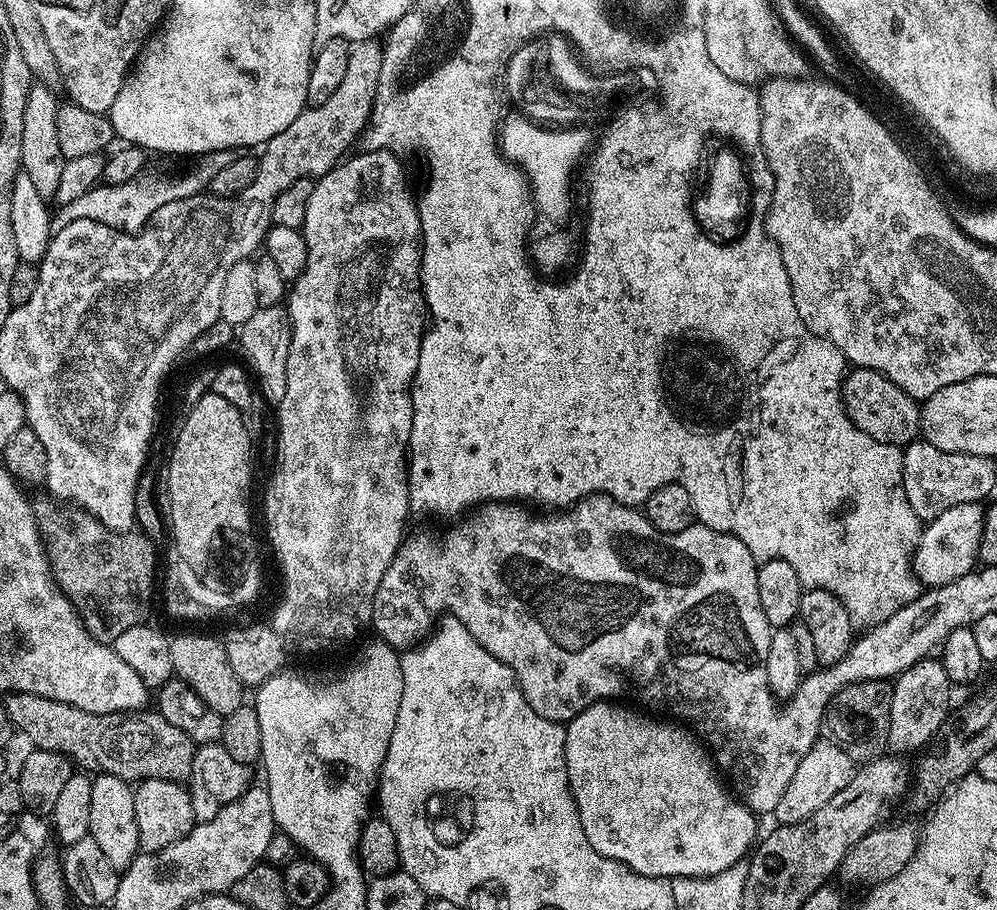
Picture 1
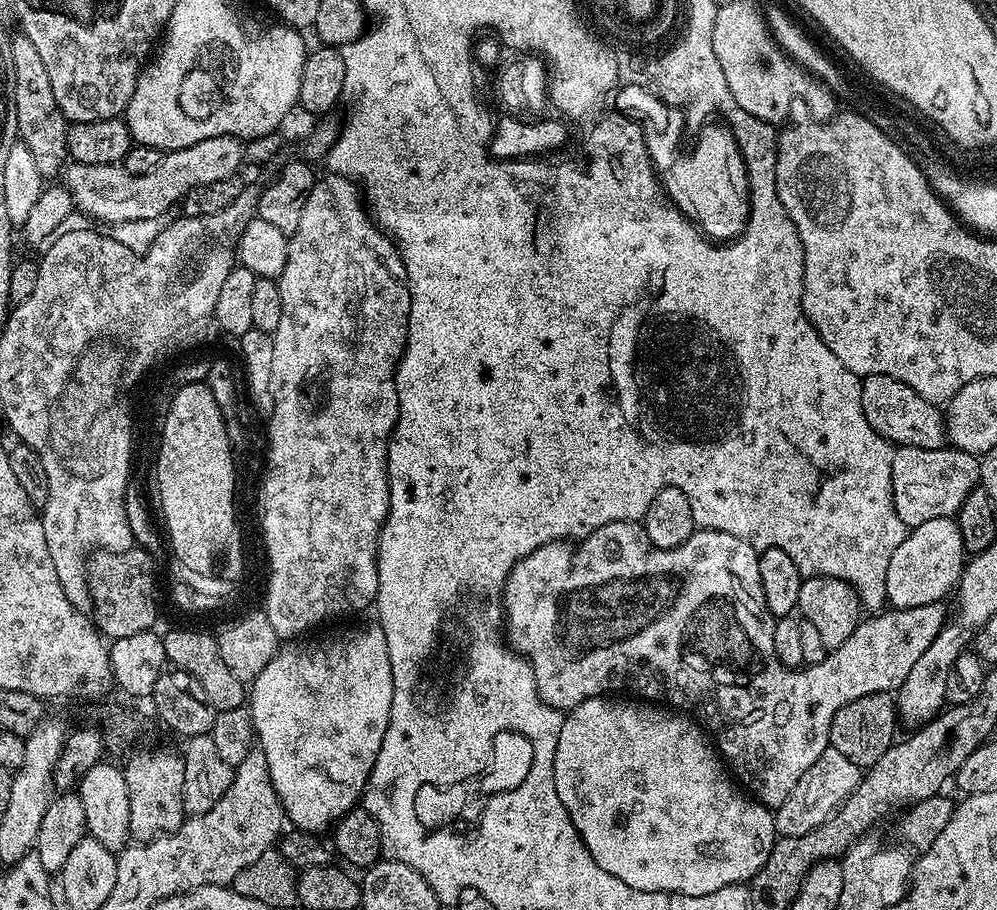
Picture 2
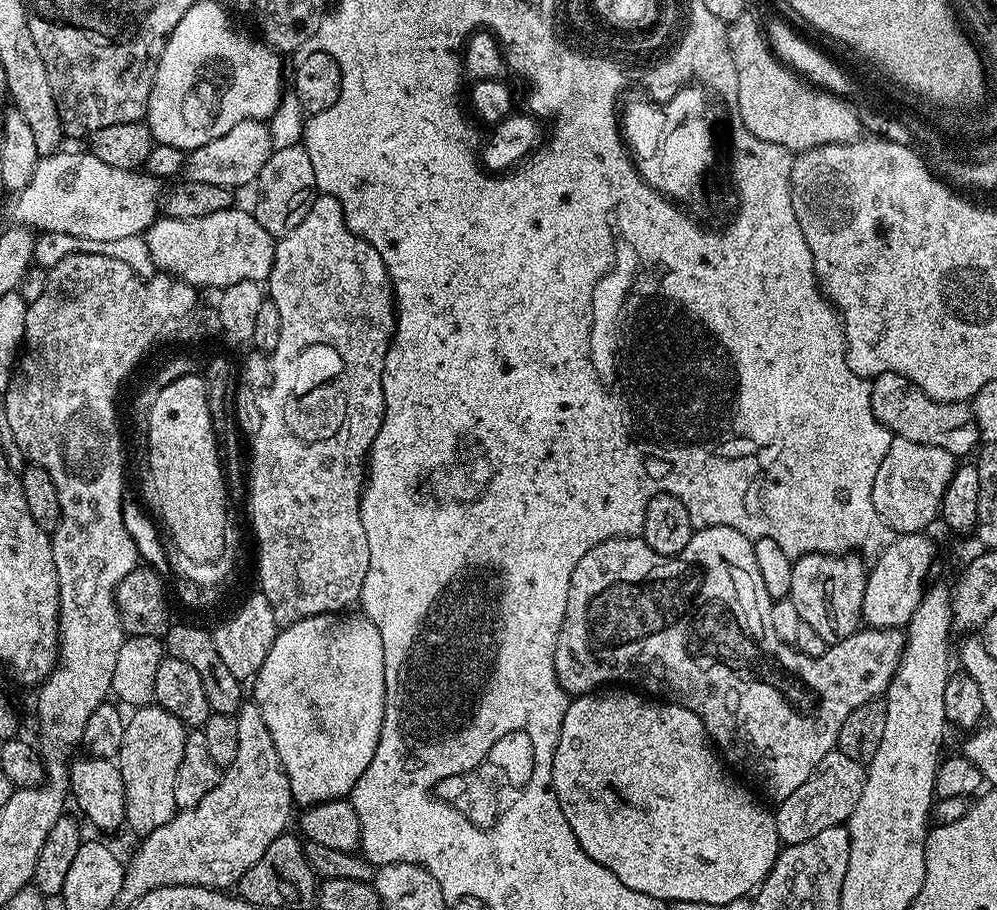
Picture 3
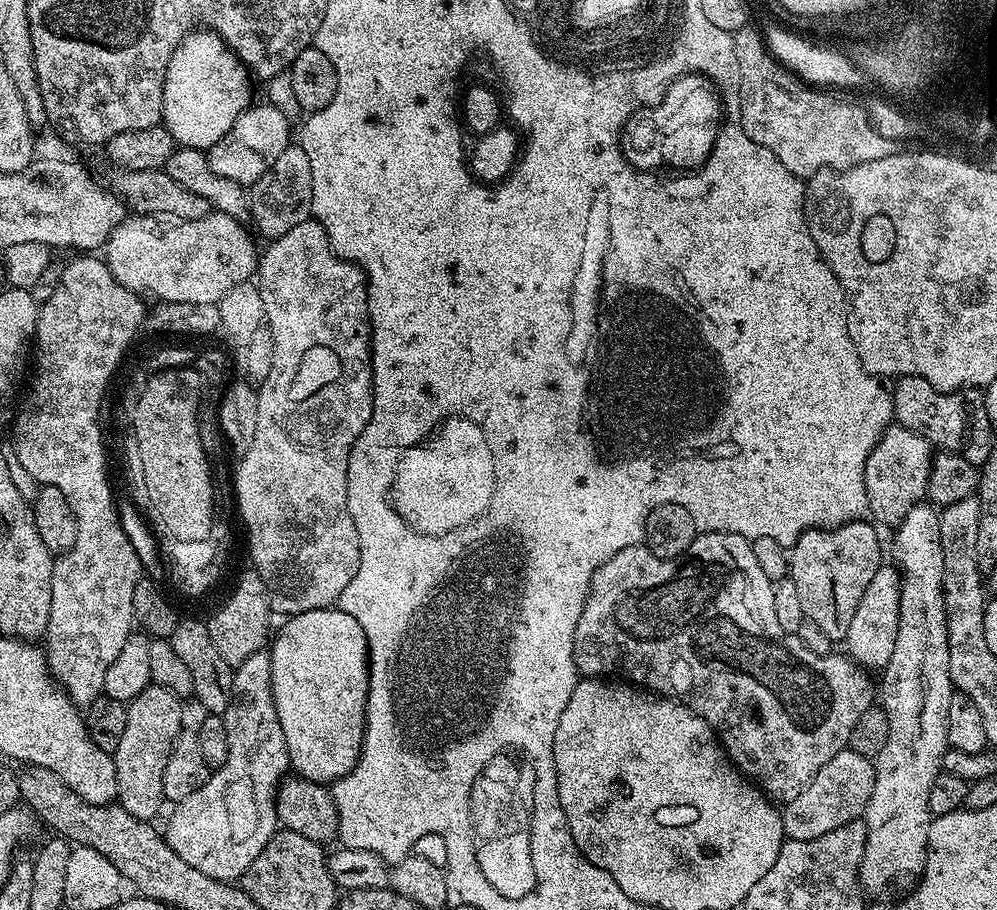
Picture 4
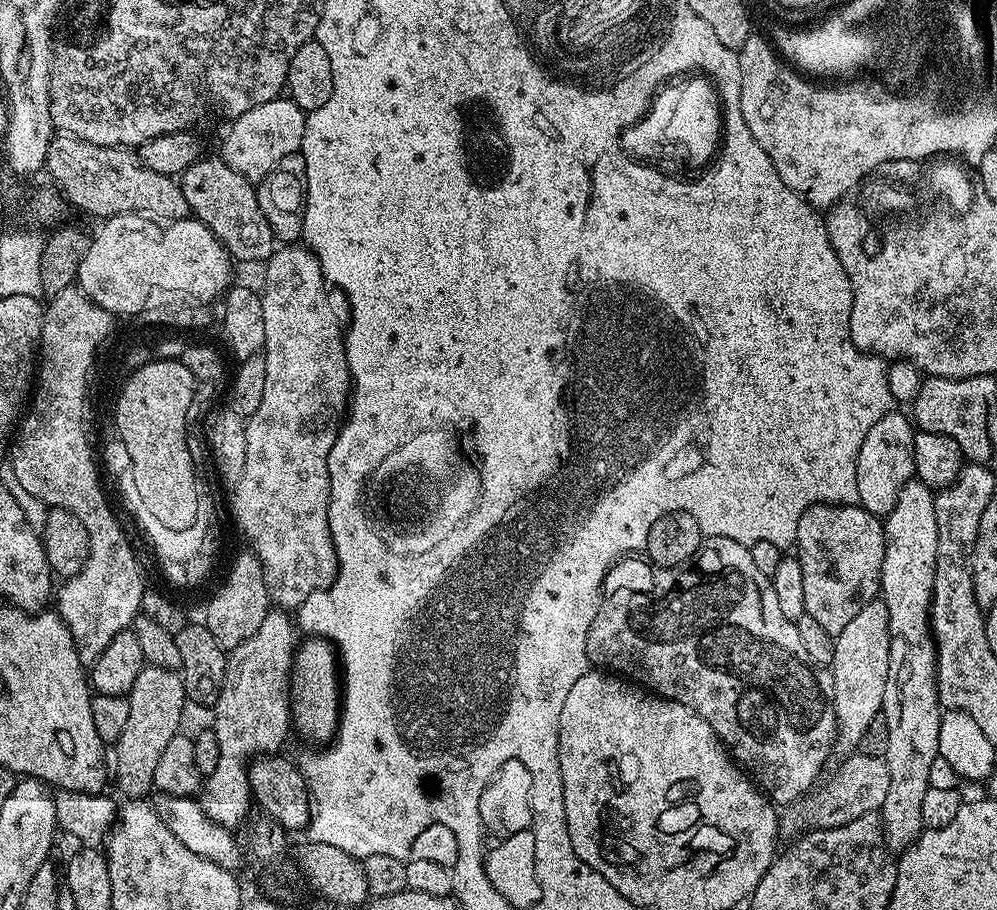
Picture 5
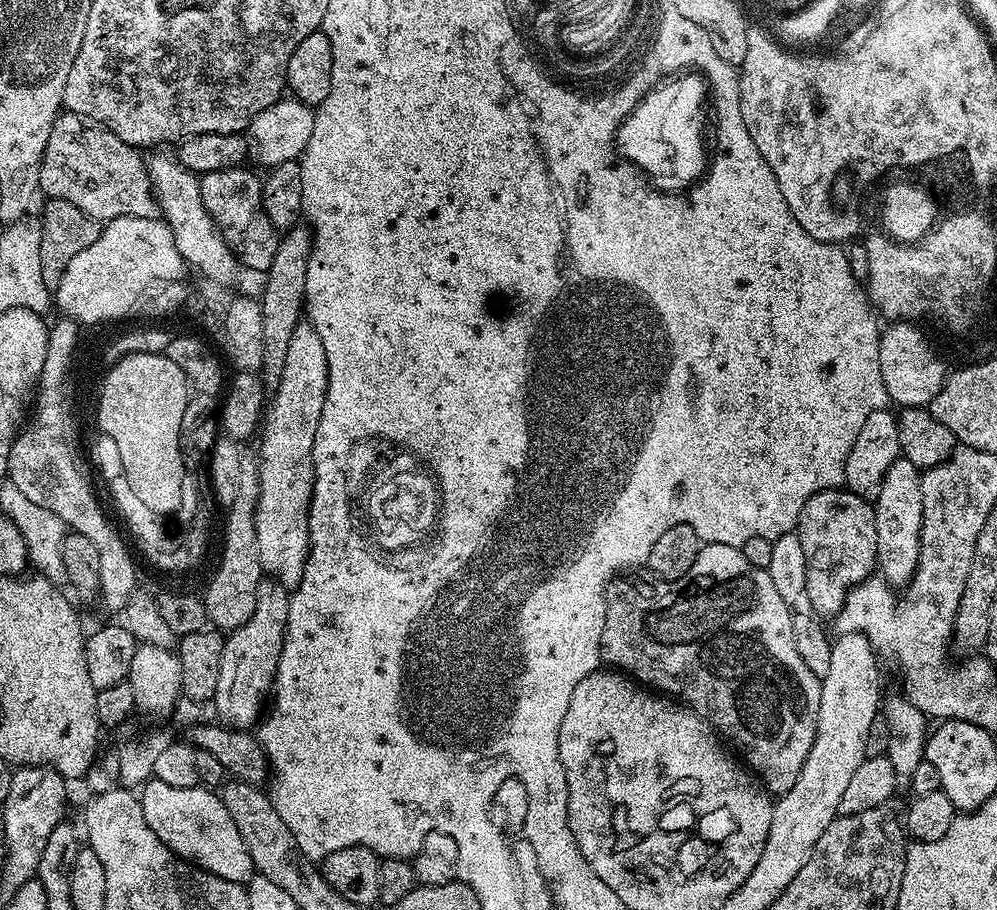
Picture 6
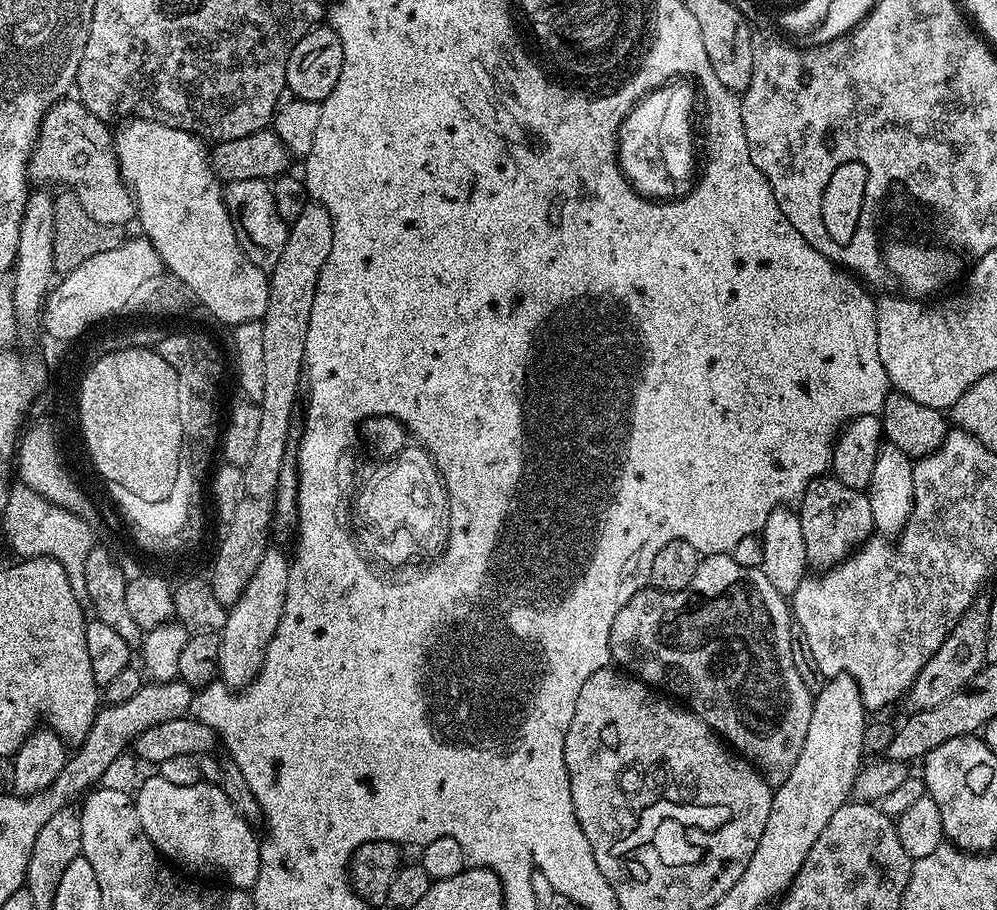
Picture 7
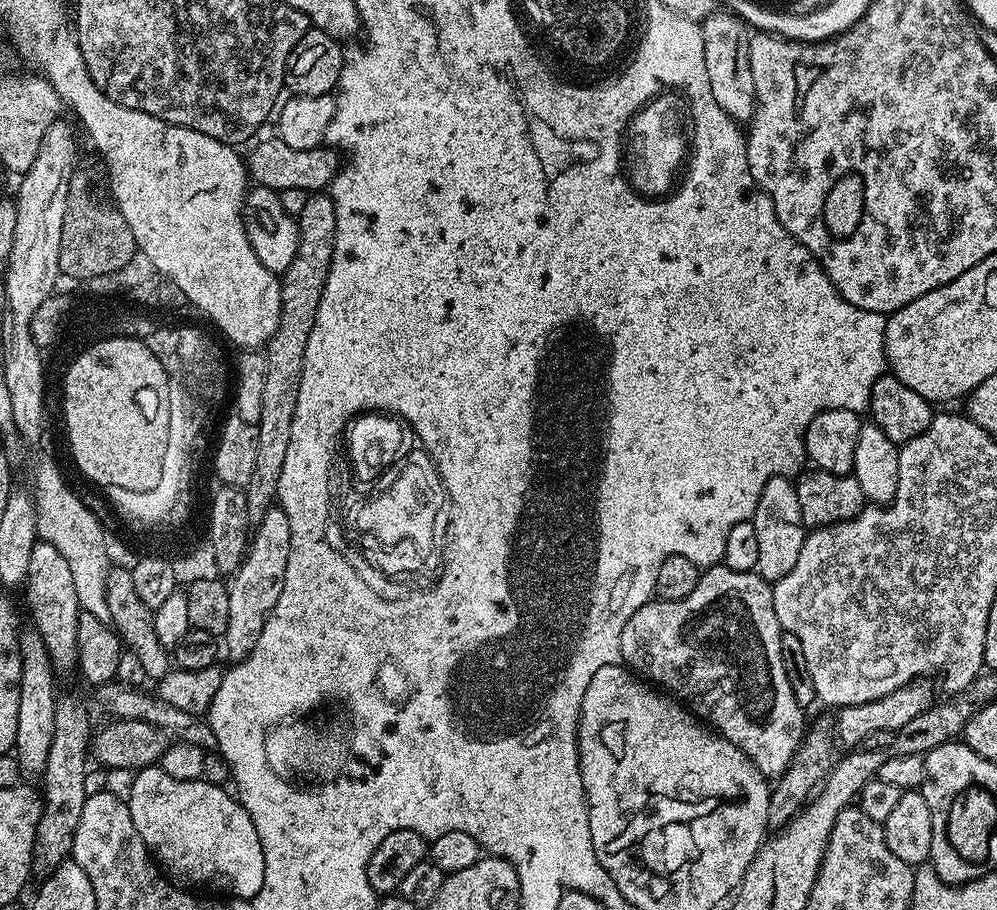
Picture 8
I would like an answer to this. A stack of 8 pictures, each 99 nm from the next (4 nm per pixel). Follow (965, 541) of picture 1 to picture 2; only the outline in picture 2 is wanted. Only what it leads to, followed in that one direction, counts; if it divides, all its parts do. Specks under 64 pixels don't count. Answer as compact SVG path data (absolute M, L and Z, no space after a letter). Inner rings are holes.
M950 516L930 518L909 531L908 537L890 554L890 566L886 569L884 595L892 608L913 608L927 604L939 604L960 582L964 573L966 553L960 527Z

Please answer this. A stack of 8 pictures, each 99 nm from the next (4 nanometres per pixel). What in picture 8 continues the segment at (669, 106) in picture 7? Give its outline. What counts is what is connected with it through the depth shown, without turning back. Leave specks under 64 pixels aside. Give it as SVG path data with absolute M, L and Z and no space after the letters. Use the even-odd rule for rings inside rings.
M661 94L656 99L649 100L633 116L630 125L630 139L626 144L627 151L628 148L632 151L630 183L633 189L645 198L667 197L673 191L678 173L686 160L686 132L680 129L680 112L676 109L675 102L668 96L671 95Z

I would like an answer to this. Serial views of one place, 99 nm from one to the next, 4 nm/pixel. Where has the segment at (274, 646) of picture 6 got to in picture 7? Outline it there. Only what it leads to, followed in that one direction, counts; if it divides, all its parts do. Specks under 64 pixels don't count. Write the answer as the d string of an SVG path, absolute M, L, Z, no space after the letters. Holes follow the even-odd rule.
M270 546L266 554L262 554L262 562L258 562L258 570L254 570L254 578L246 582L246 590L242 590L238 602L228 608L224 631L219 633L218 673L219 679L227 688L233 690L247 688L262 670L262 662L266 658L270 638L274 638L278 630L278 618L282 618L282 606L286 602L289 563L287 555L283 556L276 546Z

